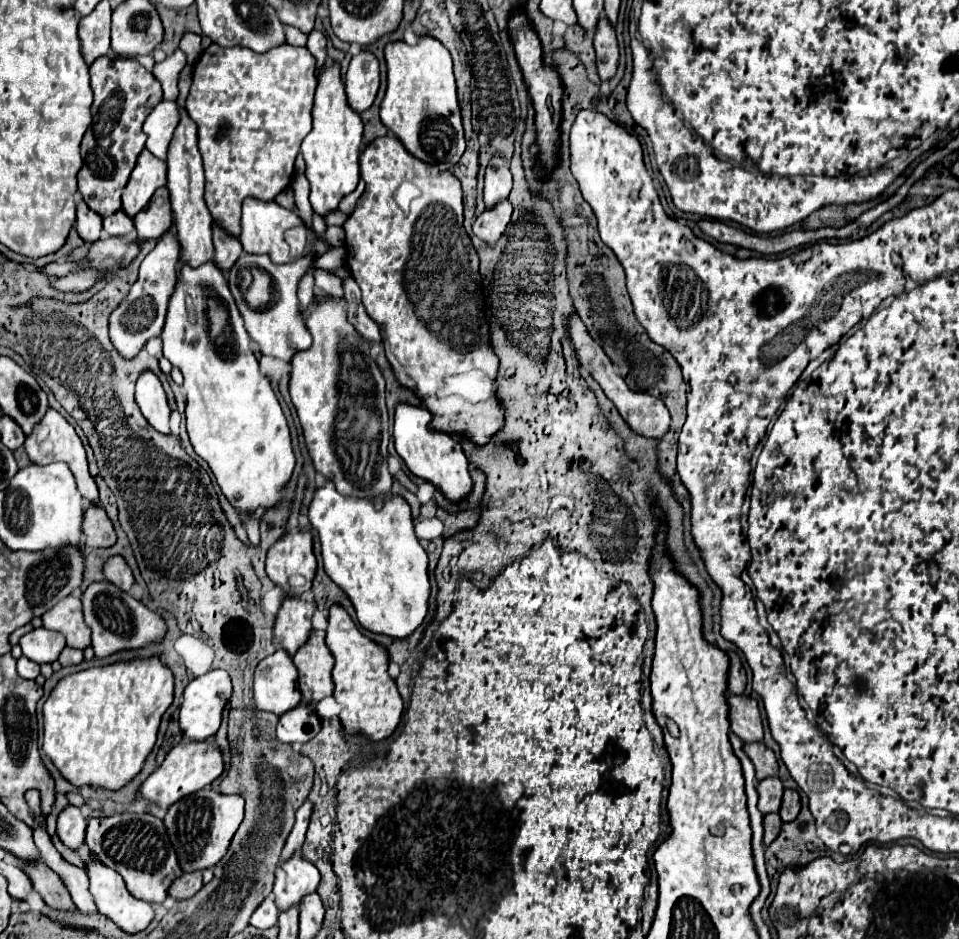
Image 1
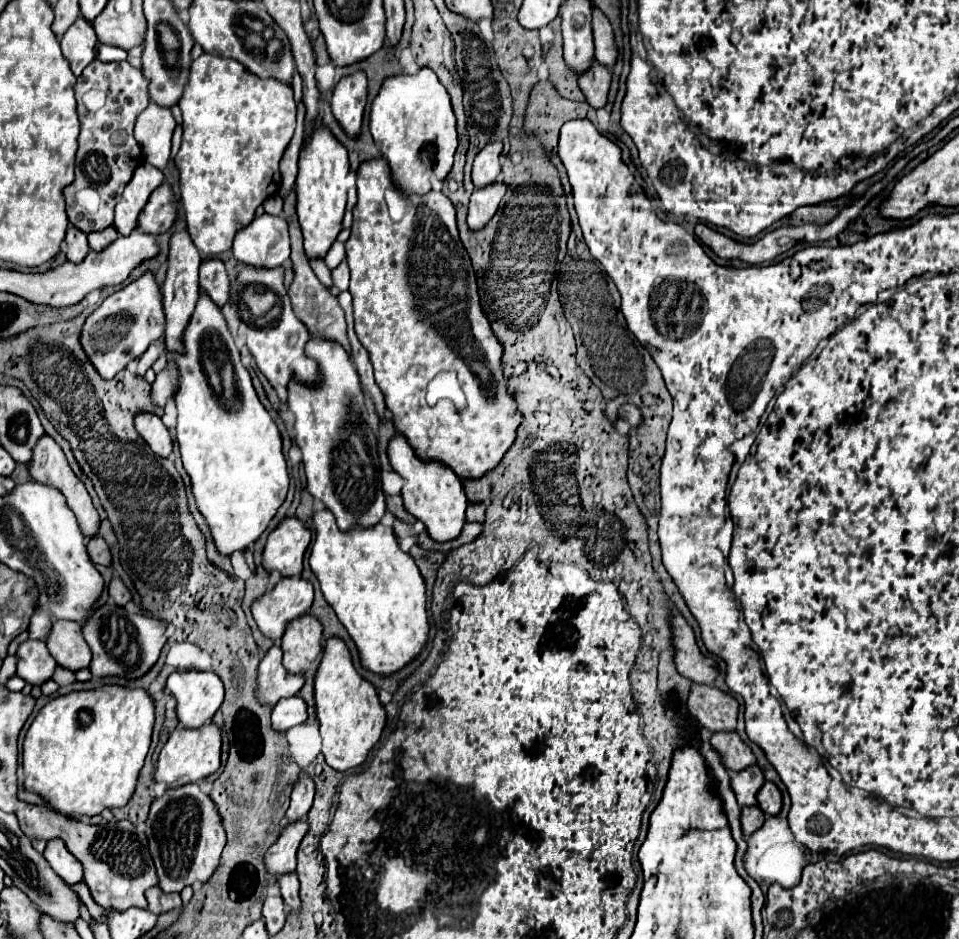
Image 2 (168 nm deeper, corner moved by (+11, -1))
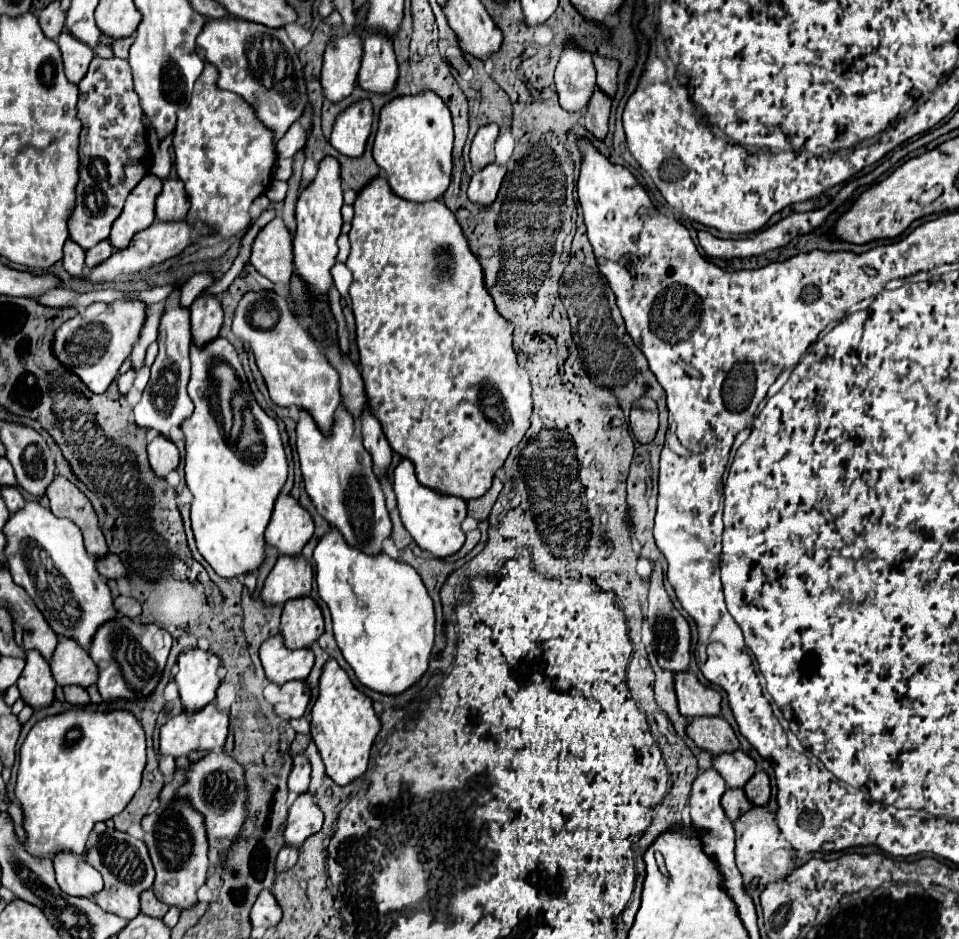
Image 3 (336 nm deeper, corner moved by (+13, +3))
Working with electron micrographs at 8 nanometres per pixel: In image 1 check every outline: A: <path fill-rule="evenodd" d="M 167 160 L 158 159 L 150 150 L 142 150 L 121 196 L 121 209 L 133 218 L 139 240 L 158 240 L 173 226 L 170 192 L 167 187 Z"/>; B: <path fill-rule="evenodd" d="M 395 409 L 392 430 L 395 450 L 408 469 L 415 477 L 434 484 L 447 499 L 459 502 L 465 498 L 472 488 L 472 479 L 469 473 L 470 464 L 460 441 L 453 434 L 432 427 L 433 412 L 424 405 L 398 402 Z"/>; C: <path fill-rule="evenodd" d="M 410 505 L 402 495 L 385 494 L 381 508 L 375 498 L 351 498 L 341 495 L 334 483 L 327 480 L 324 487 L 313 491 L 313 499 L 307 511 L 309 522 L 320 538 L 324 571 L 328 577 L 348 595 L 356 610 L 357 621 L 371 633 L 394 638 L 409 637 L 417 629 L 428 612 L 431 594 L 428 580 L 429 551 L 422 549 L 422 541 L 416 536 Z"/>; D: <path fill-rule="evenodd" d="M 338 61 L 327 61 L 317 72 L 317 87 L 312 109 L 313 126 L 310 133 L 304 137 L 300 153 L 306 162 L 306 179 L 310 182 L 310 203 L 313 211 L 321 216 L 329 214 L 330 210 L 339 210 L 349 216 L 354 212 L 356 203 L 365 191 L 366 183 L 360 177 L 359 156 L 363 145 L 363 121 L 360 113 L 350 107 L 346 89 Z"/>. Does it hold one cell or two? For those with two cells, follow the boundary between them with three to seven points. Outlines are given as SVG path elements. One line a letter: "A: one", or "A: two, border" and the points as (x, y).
A: two, border (166, 186), (159, 187), (133, 218)
B: one
C: one
D: two, border (361, 178), (355, 188), (339, 201), (337, 209)

